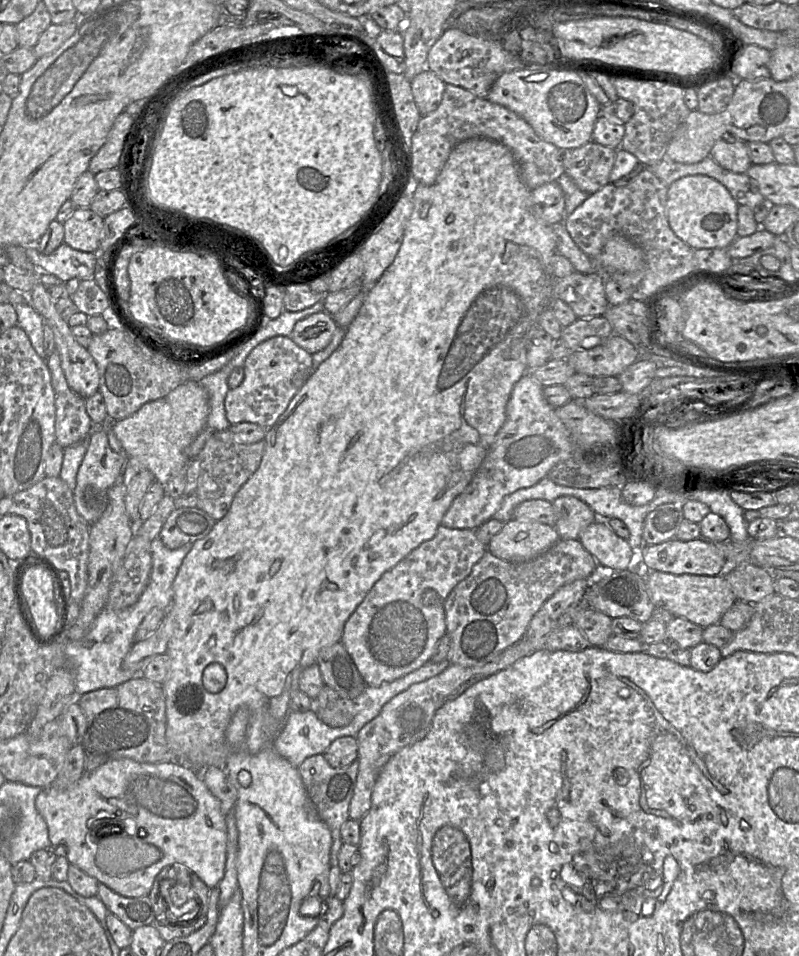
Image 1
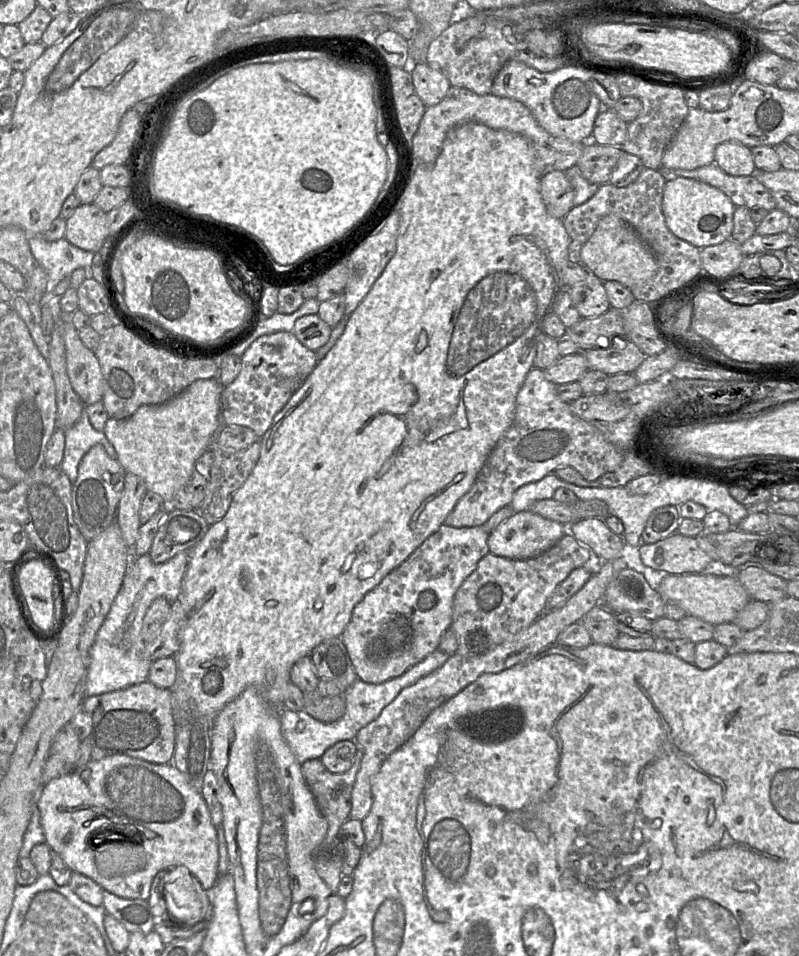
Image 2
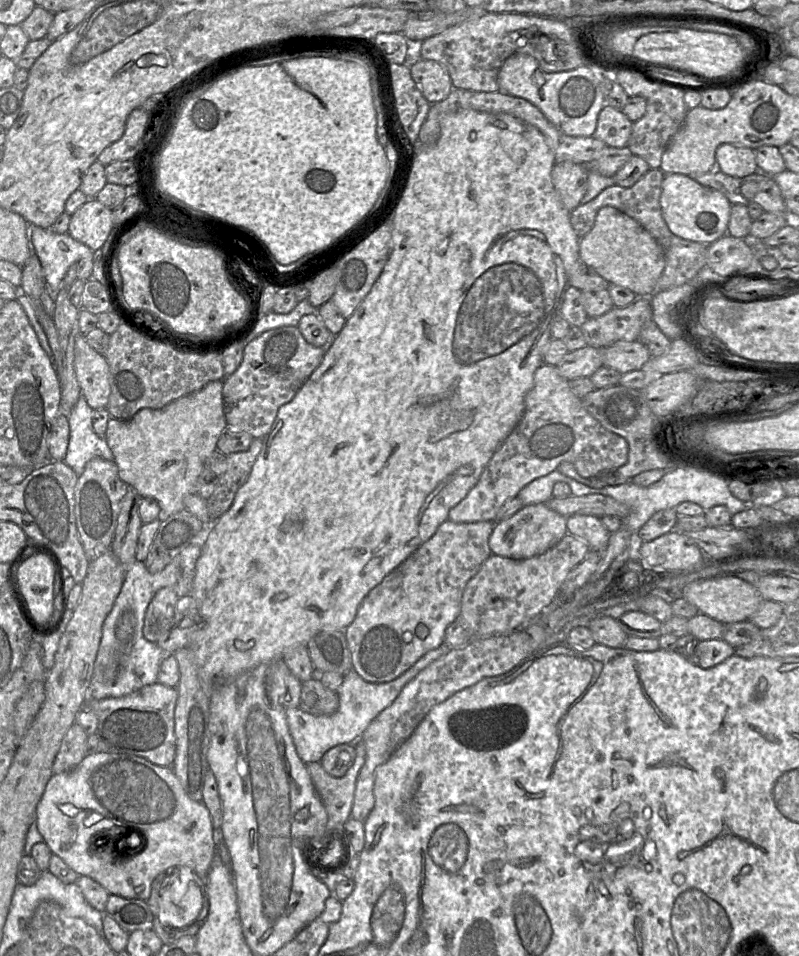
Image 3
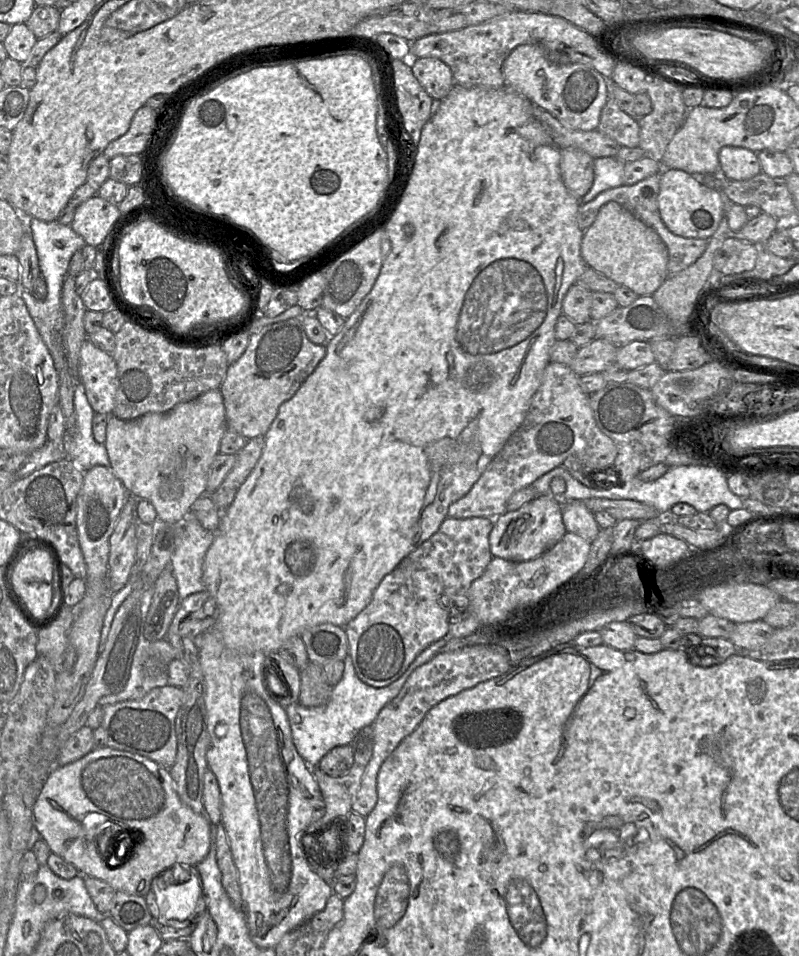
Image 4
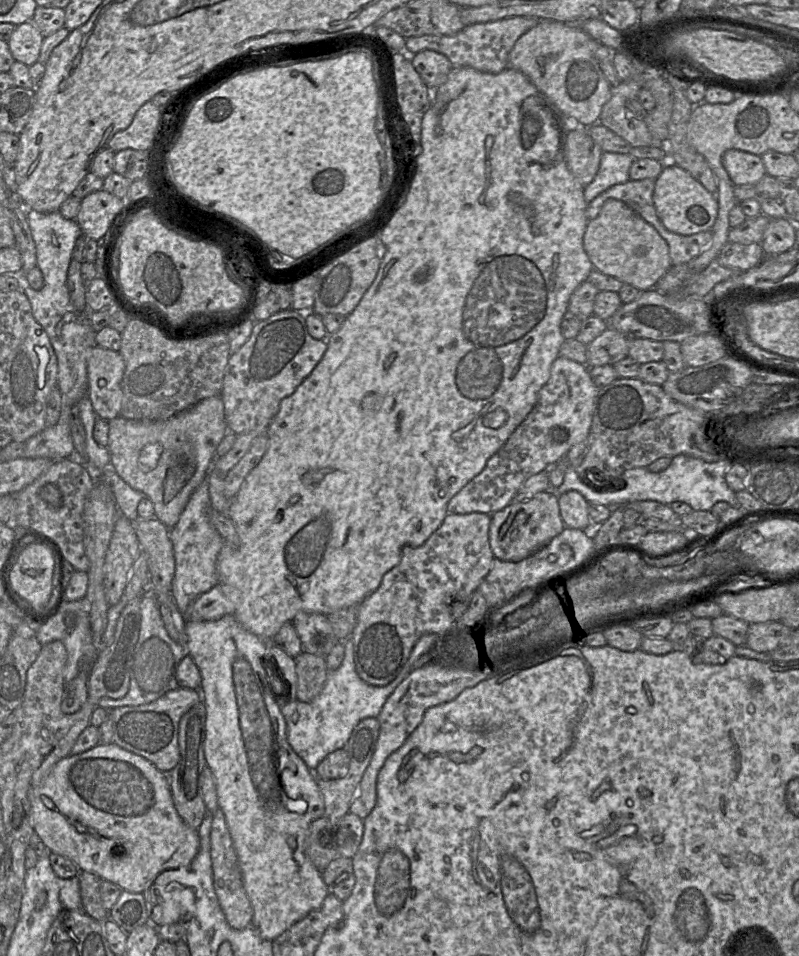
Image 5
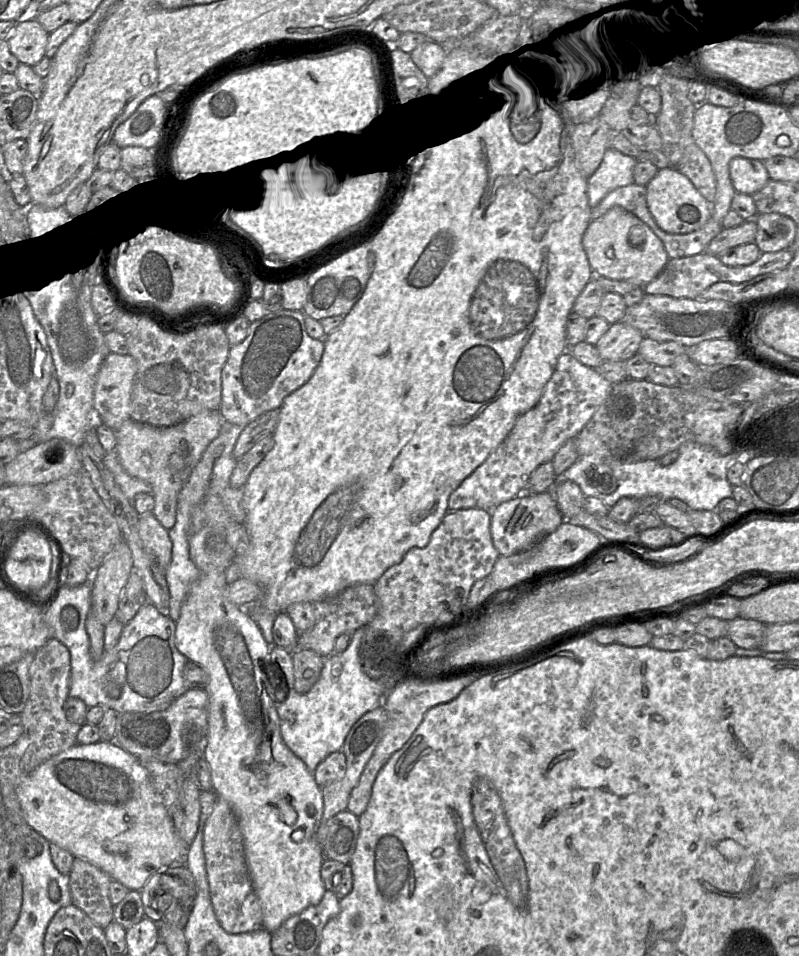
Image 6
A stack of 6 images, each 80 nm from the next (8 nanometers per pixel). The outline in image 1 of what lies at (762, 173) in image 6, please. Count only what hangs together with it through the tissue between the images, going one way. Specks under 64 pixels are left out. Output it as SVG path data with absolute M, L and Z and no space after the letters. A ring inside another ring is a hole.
M725 134L716 141L710 157L721 167L734 173L746 173L752 165L747 143L730 134Z

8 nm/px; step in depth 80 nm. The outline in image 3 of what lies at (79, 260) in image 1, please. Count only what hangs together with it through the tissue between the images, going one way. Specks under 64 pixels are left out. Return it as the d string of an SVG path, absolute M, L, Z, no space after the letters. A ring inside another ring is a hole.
M35 225L30 227L30 237L34 253L43 269L46 289L55 301L68 268L84 257L95 259L95 252L68 233L57 234L51 229Z

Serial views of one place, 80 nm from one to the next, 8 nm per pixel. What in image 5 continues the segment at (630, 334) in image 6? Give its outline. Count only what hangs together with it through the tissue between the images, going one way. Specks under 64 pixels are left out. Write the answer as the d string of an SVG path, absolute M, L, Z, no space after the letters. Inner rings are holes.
M607 328L587 345L588 368L614 365L628 357L630 340L620 332Z

